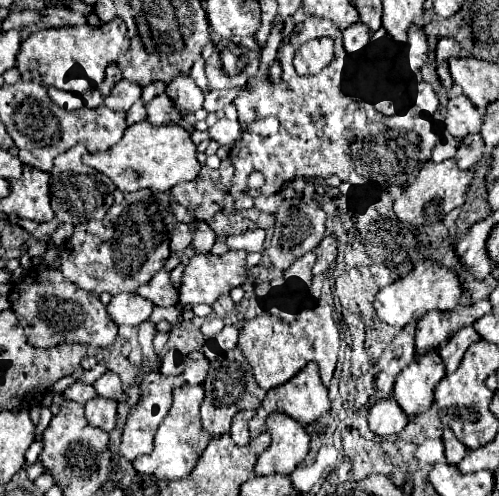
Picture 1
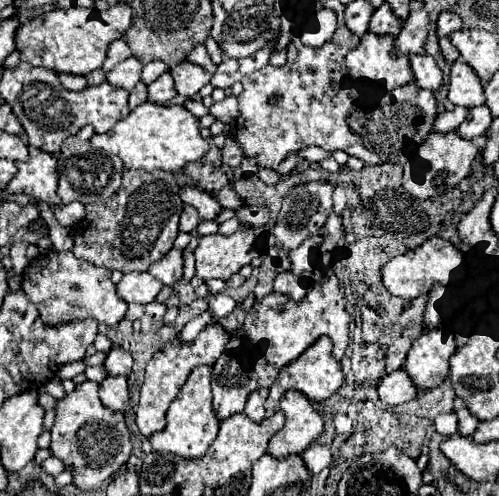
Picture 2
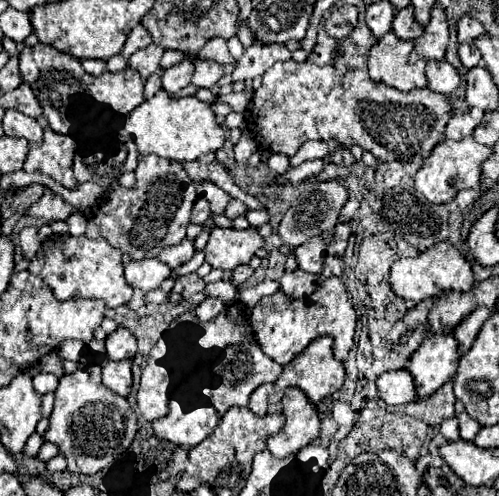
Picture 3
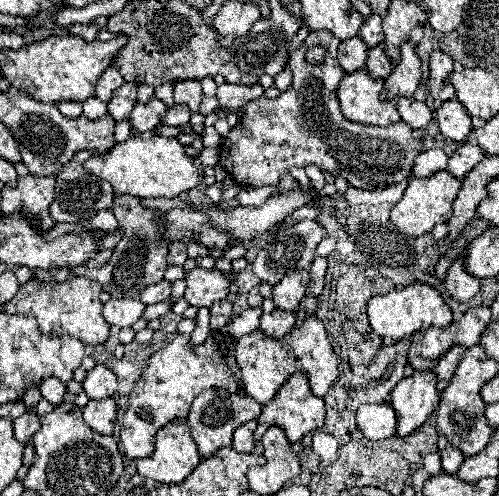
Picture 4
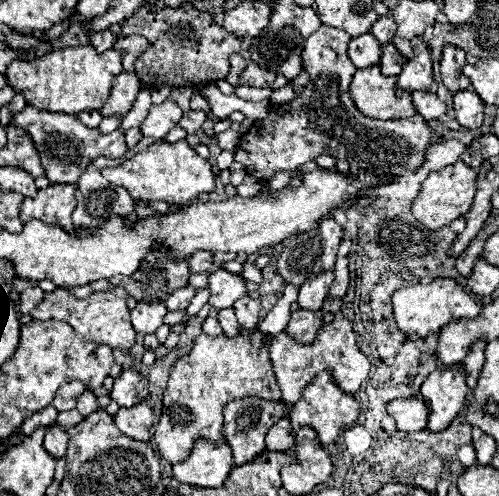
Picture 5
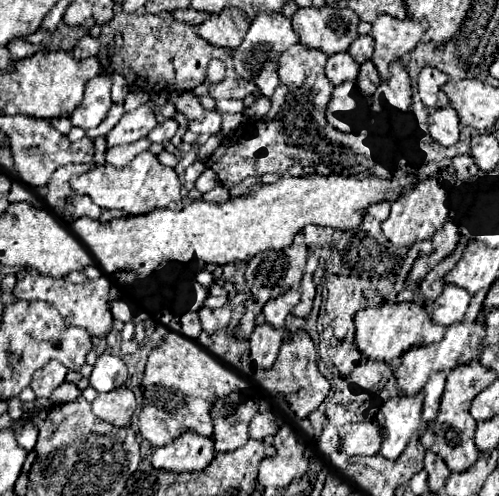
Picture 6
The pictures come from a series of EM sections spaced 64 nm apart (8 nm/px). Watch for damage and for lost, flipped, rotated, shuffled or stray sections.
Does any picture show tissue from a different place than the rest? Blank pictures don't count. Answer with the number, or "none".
none

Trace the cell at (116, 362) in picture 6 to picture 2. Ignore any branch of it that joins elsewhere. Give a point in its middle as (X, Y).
(119, 361)

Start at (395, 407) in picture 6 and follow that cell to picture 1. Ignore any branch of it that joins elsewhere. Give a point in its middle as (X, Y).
(414, 391)

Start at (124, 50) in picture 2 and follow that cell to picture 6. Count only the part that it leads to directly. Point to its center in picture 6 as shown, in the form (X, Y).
(97, 105)

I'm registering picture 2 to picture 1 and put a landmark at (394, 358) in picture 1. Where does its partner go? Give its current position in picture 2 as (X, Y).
(407, 328)

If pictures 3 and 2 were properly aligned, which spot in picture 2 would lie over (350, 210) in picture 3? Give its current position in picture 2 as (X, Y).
(337, 215)

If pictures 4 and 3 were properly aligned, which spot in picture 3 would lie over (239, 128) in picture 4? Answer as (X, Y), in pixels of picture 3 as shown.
(264, 93)

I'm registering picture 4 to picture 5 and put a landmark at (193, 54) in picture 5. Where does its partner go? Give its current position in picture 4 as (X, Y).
(179, 53)

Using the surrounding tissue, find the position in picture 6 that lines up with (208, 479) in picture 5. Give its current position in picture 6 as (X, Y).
(188, 462)

